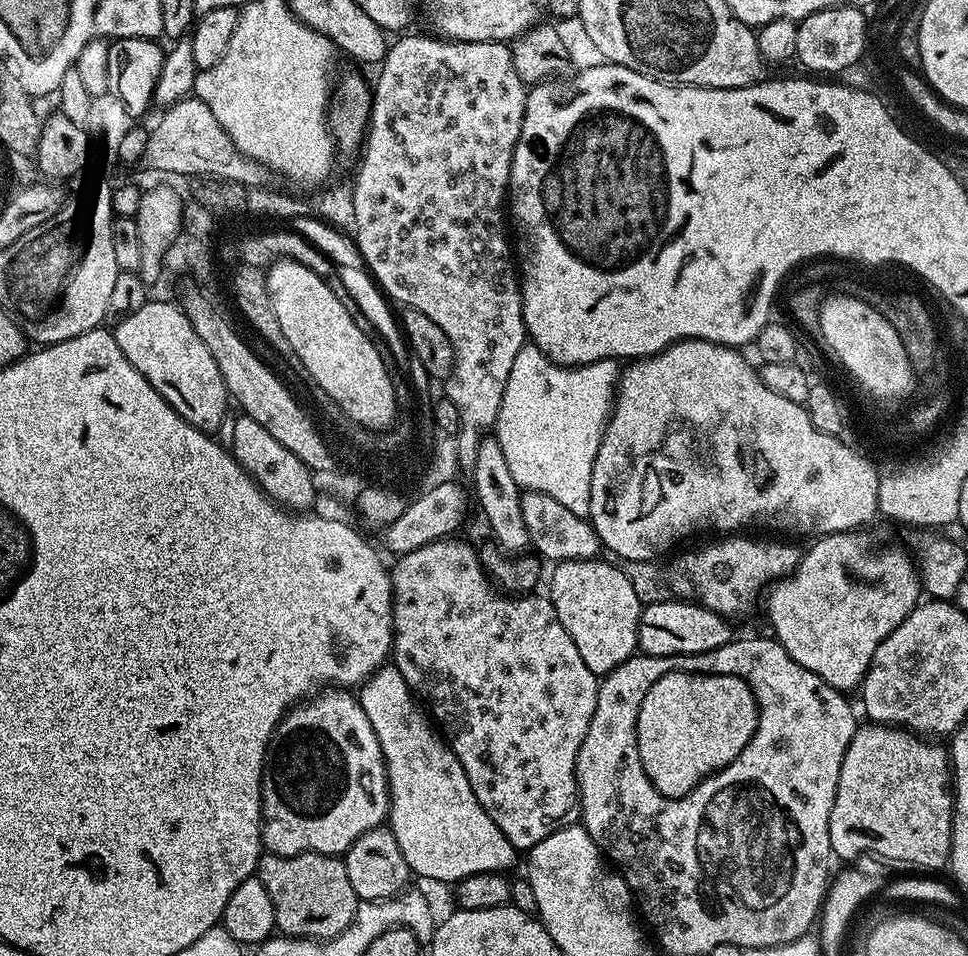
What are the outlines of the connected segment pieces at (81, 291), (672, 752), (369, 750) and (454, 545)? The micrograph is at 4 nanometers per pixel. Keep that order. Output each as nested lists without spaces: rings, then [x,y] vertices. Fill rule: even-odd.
[[[98,216],[96,220],[96,234],[92,242],[92,250],[86,256],[86,262],[76,272],[74,284],[68,288],[68,296],[64,306],[58,314],[50,316],[38,334],[38,346],[47,346],[66,342],[70,338],[78,338],[78,334],[86,334],[92,328],[99,328],[105,323],[104,315],[110,312],[110,296],[114,294],[114,278],[118,278],[122,266],[114,266],[114,253],[118,251],[118,242],[110,242],[110,228],[108,224],[114,216]]]
[[[671,672],[652,685],[639,707],[636,727],[639,761],[651,784],[664,797],[682,797],[741,753],[757,728],[758,716],[752,688],[740,676]]]
[[[332,686],[327,690],[320,690],[311,698],[297,703],[278,722],[272,735],[272,742],[268,749],[268,758],[264,766],[264,781],[260,791],[260,839],[263,847],[275,856],[297,856],[303,852],[317,852],[327,856],[343,857],[348,847],[362,834],[381,827],[388,819],[388,775],[382,758],[382,746],[378,746],[378,738],[374,734],[374,726],[370,726],[370,718],[366,718],[366,710],[362,710],[359,699],[351,691],[341,690]]]
[[[460,538],[435,540],[433,544],[427,544],[413,552],[405,552],[397,559],[400,561],[396,565],[391,565],[392,650],[390,656],[394,666],[402,674],[402,678],[406,678],[406,682],[412,687],[413,693],[426,705],[431,719],[442,729],[446,743],[458,758],[458,762],[462,762],[462,770],[466,770],[466,778],[470,778],[470,790],[474,790],[474,798],[478,798],[482,810],[486,810],[486,814],[494,818],[494,826],[498,826],[498,830],[506,834],[506,838],[517,850],[527,850],[538,842],[542,842],[542,838],[554,834],[556,829],[571,817],[568,816],[571,812],[573,815],[577,807],[576,759],[578,750],[582,746],[582,738],[586,738],[586,730],[590,730],[590,718],[594,718],[598,698],[598,678],[592,673],[590,666],[582,662],[582,654],[578,654],[578,646],[574,646],[574,638],[570,638],[570,634],[566,634],[566,626],[558,622],[558,614],[547,595],[505,594],[485,571],[480,562],[479,551],[456,539]]]

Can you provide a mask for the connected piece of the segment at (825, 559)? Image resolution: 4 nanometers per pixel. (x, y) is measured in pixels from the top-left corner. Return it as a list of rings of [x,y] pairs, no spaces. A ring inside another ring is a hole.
[[[853,530],[850,532],[835,532],[829,536],[819,537],[813,543],[816,545],[809,552],[805,551],[801,555],[800,562],[794,571],[784,579],[775,581],[766,592],[768,620],[772,623],[771,635],[783,646],[786,654],[790,654],[790,658],[794,658],[794,662],[798,662],[798,666],[806,666],[806,670],[818,674],[822,678],[822,682],[826,682],[831,688],[837,688],[839,692],[845,694],[851,693],[851,688],[859,689],[863,685],[864,676],[867,674],[870,662],[874,658],[874,650],[878,650],[878,646],[882,646],[885,638],[914,611],[917,604],[921,603],[922,600],[920,574],[913,557],[909,553],[908,557],[906,553],[899,552],[896,548],[875,548],[866,537],[860,535],[864,534]]]

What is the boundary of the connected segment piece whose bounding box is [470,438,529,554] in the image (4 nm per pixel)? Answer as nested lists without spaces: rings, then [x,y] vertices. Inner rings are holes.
[[[485,438],[480,441],[478,454],[471,465],[474,488],[474,500],[480,503],[484,511],[484,520],[492,531],[491,539],[499,544],[508,554],[520,554],[529,547],[526,522],[522,519],[522,504],[520,498],[522,489],[516,485],[510,475],[510,466],[506,466],[506,458],[502,455],[502,446],[494,438]]]

